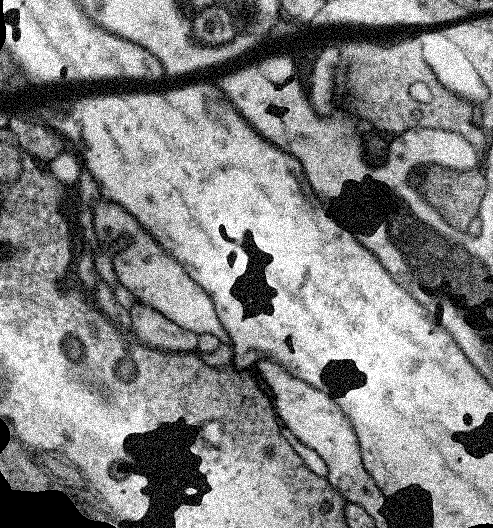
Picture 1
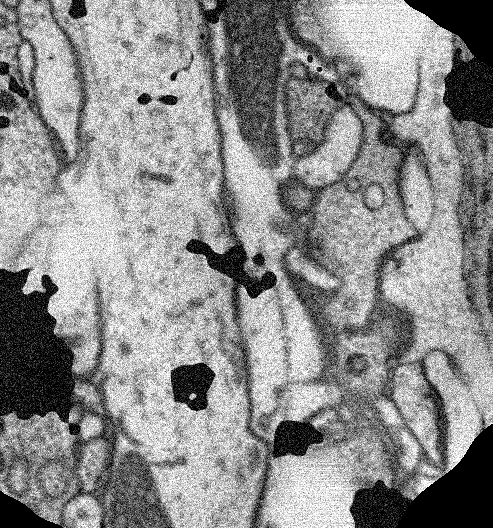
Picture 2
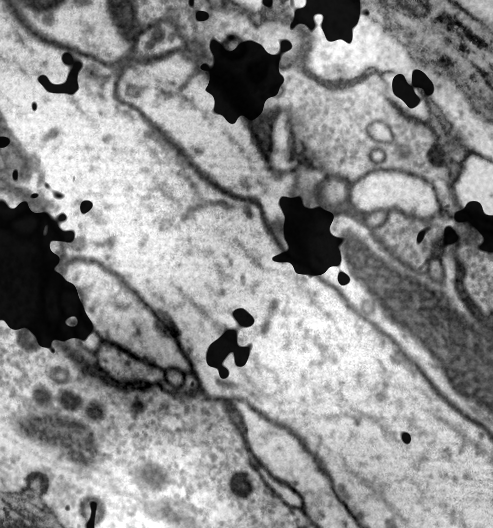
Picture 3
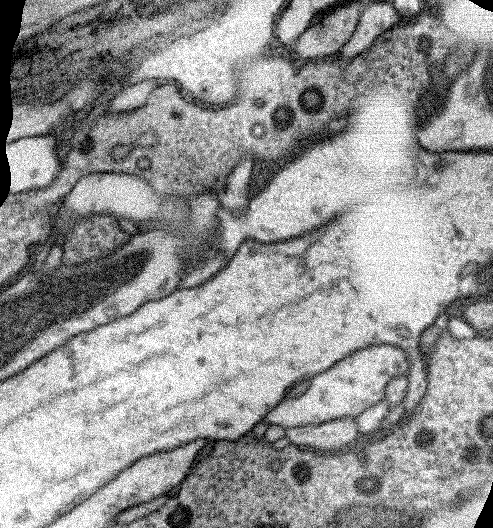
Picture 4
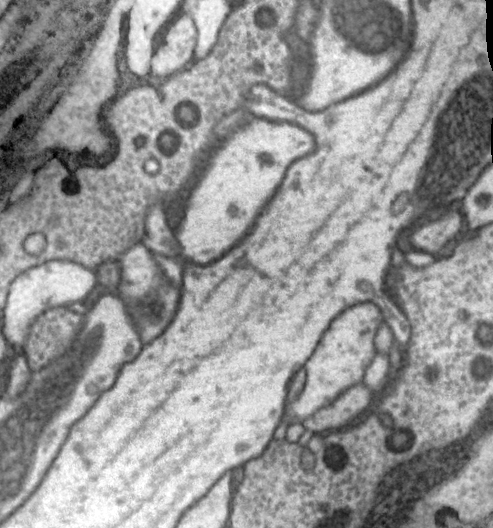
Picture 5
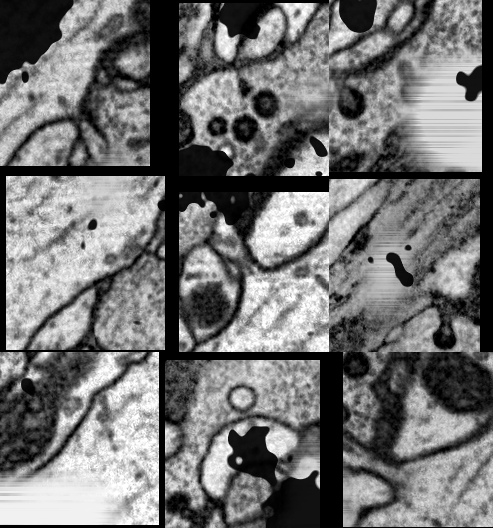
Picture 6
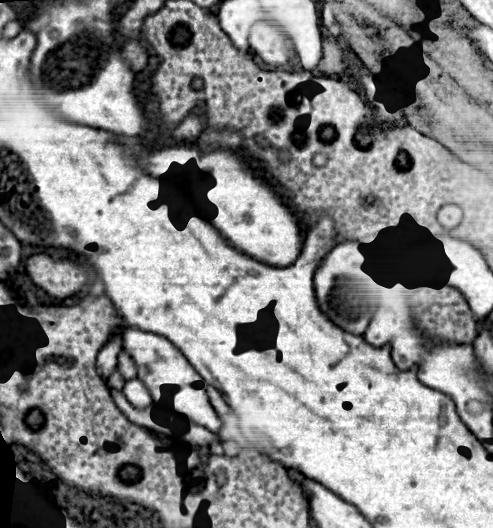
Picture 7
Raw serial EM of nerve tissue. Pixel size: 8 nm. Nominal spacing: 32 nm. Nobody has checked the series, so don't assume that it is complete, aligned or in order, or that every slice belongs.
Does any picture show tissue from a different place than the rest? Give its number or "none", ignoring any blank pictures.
none

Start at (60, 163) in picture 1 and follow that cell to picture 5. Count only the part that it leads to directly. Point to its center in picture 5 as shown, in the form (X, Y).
(418, 260)

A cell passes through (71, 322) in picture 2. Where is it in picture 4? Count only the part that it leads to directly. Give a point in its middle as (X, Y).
(352, 385)

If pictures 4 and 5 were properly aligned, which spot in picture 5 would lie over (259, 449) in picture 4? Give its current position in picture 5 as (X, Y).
(287, 454)

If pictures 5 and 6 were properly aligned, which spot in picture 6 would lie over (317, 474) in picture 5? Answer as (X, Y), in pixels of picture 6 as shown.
(331, 118)

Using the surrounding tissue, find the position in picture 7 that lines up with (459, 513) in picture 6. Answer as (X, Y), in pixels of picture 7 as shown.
(88, 191)

